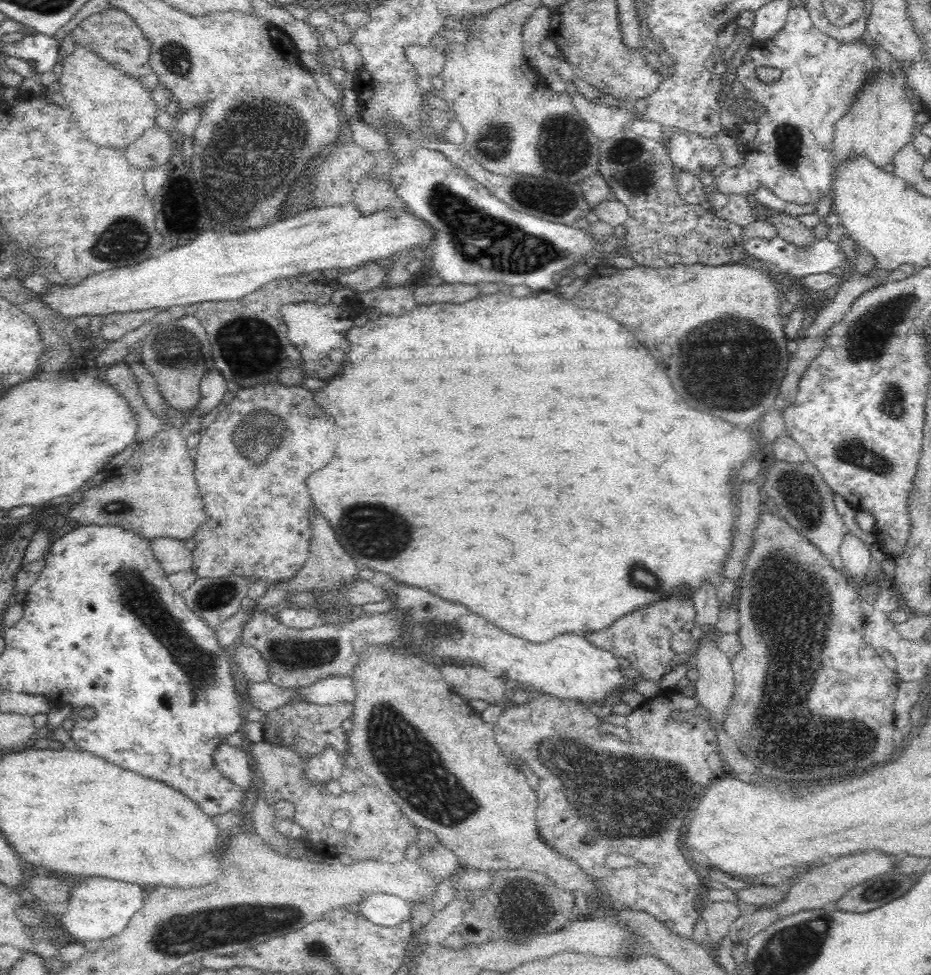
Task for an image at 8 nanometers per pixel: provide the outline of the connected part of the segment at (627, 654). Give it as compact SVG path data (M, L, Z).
M694 590L666 598L662 602L656 602L652 606L646 606L642 610L632 612L630 616L622 616L620 620L612 622L608 628L596 632L584 634L588 641L592 641L598 648L610 651L614 656L626 658L630 666L637 670L646 680L660 683L660 679L666 674L668 665L677 661L674 651L670 649L670 638L674 632L682 629L684 624L692 622L696 616Z

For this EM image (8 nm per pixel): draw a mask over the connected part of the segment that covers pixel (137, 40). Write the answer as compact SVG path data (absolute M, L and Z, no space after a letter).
M110 6L103 11L83 19L71 32L75 45L86 45L94 49L98 55L104 57L108 63L124 72L130 72L138 76L144 84L144 88L156 88L158 78L148 62L150 58L151 42L148 40L134 19L123 10Z

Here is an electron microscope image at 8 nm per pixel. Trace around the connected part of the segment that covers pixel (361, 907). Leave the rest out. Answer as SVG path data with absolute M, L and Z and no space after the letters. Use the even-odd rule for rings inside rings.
M382 893L367 895L362 902L358 902L356 909L364 918L380 926L398 926L400 922L411 920L413 914L413 904L398 896Z

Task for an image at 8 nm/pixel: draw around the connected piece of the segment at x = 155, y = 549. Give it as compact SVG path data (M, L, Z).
M173 537L150 541L153 555L160 561L167 575L190 571L193 567L193 551L186 547L184 541Z

